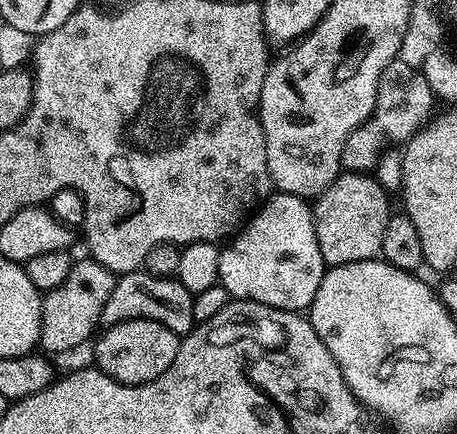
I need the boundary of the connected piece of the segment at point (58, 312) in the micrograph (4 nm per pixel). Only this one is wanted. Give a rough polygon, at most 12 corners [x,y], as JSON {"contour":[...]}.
{"contour":[[91,256],[43,295],[39,349],[91,339],[117,275]]}

